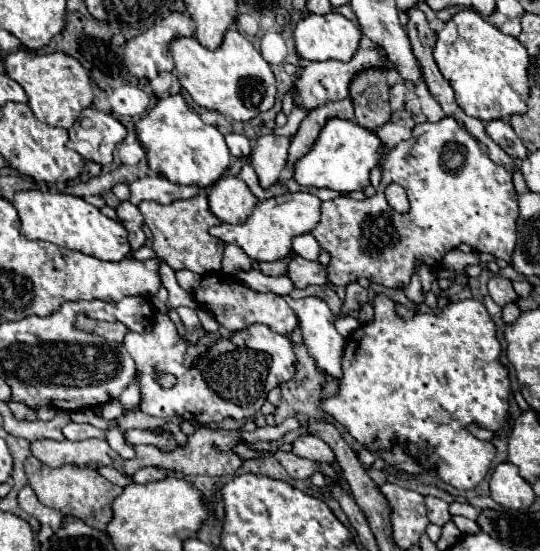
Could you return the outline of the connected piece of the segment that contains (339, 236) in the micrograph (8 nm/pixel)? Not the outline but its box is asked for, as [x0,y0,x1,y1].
[311,117,519,287]

